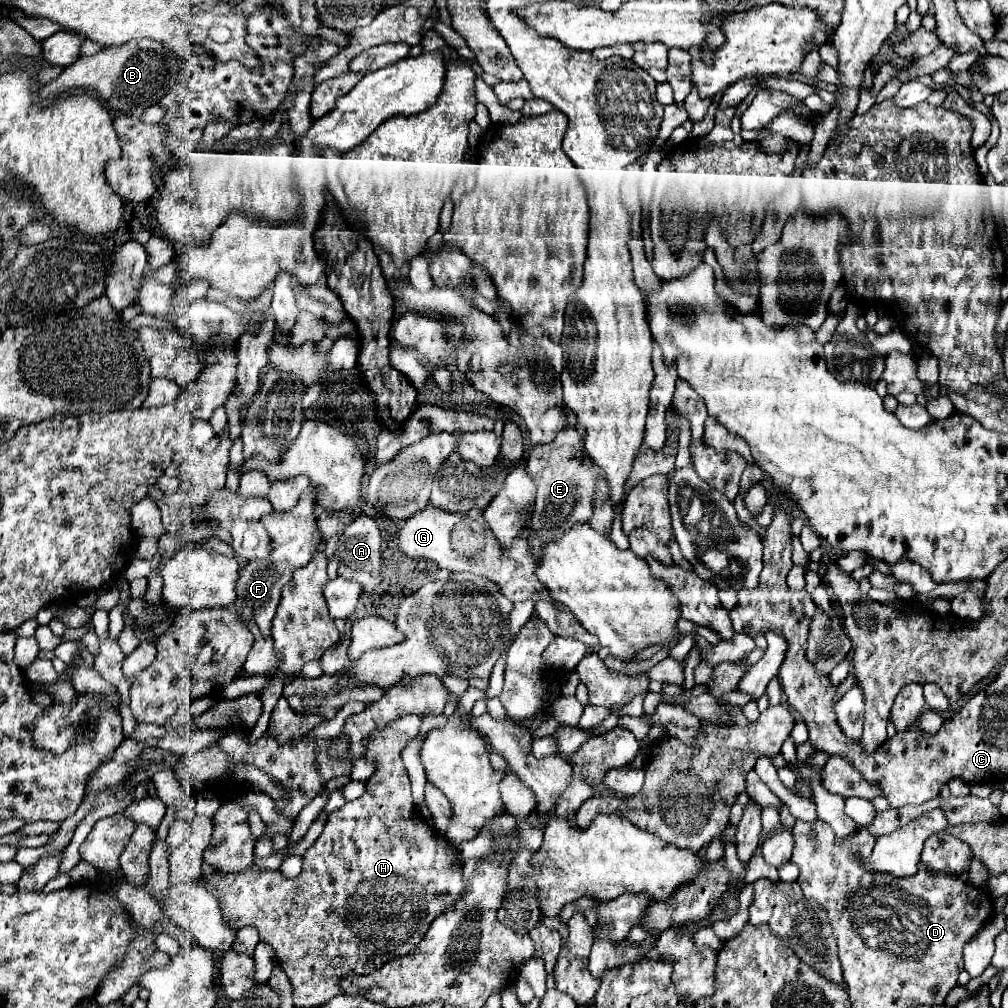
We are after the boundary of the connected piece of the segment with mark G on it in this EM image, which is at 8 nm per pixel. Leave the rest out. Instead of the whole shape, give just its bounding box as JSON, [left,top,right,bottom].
[394,504,542,602]

